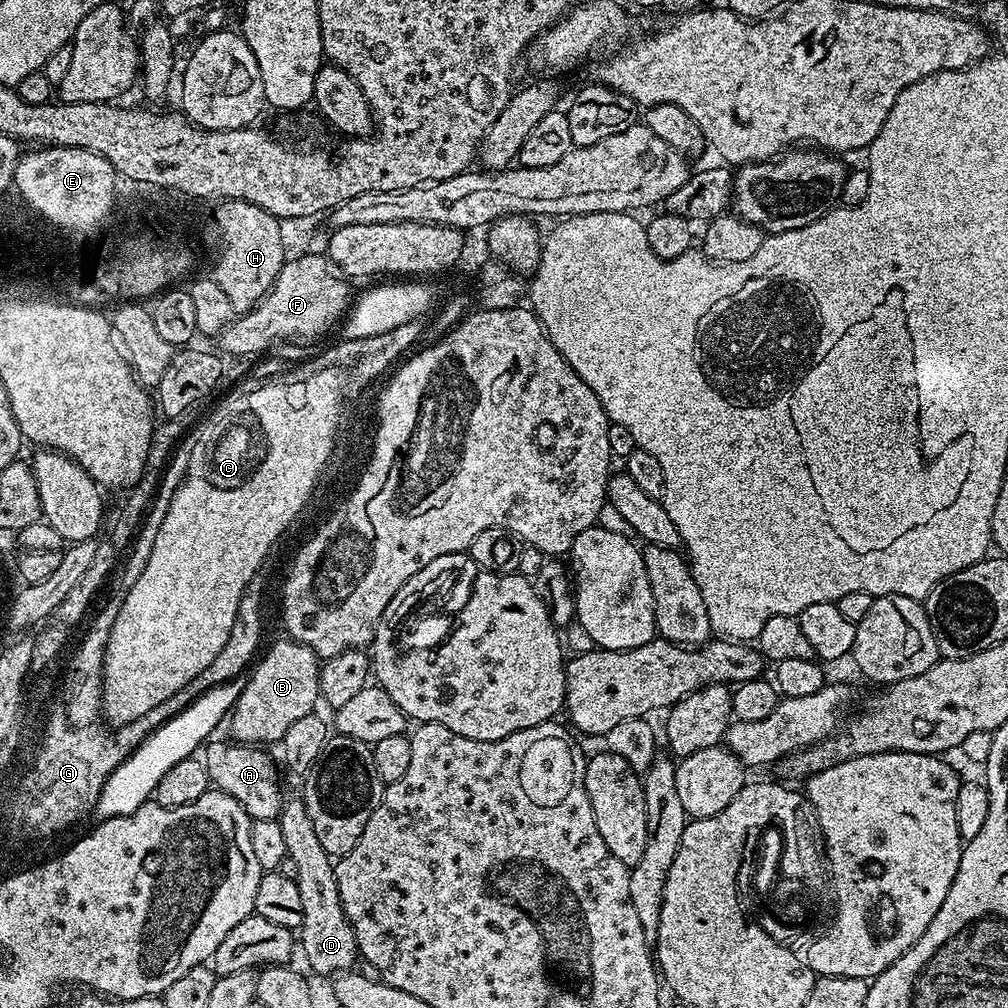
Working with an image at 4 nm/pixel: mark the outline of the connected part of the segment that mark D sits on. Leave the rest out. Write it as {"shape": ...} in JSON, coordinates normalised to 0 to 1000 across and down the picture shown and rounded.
{"shape":[[[283,793],[282,803],[278,805],[276,813],[286,840],[286,852],[290,854],[296,887],[300,887],[300,915],[296,922],[297,939],[298,937],[302,939],[302,948],[315,967],[328,969],[330,966],[344,964],[354,955],[355,945],[351,923],[343,911],[343,903],[335,887],[330,850],[325,849],[323,843],[319,843],[319,835],[315,835],[312,827],[312,819],[308,815],[308,808],[301,793]]]}

